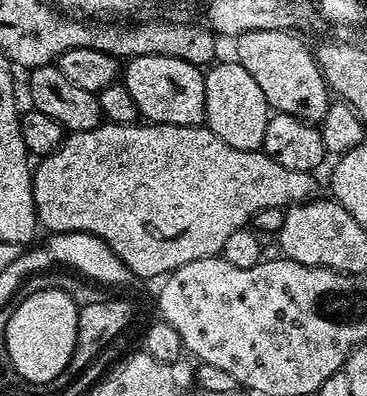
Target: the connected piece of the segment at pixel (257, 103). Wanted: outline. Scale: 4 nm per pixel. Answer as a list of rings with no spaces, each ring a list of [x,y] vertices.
[[[234,59],[221,61],[212,64],[205,73],[206,128],[212,129],[220,139],[229,143],[229,147],[237,147],[241,151],[262,150],[265,127],[272,110],[261,87],[257,87],[253,75],[249,75],[245,67],[241,67]]]

